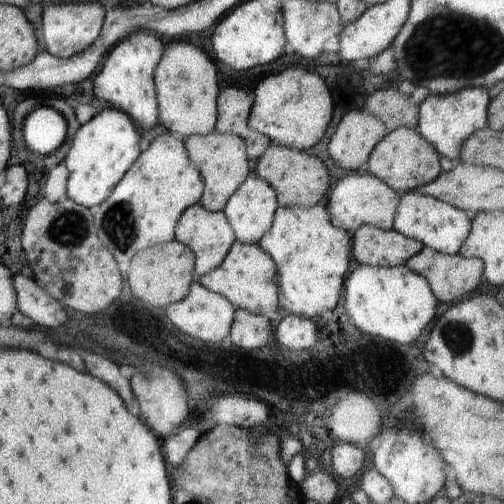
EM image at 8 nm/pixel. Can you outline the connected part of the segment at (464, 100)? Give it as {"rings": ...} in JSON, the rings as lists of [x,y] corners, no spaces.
{"rings":[[[466,87],[452,94],[429,94],[419,104],[419,126],[417,131],[429,142],[438,154],[460,162],[460,148],[468,136],[487,125],[487,110],[490,102],[487,90],[480,87]]]}

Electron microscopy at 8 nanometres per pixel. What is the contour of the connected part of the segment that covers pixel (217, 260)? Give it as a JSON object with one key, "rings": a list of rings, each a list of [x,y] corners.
{"rings":[[[196,203],[189,206],[178,219],[175,240],[186,244],[195,254],[194,274],[196,278],[199,278],[202,274],[212,272],[214,268],[218,268],[218,265],[222,264],[230,247],[236,241],[236,237],[224,211],[212,212],[206,210],[200,203]]]}

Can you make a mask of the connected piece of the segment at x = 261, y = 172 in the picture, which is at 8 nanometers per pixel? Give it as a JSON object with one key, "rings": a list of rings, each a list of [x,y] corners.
{"rings":[[[272,143],[253,164],[252,172],[260,180],[266,180],[274,189],[279,207],[314,206],[314,204],[325,201],[331,190],[328,169],[320,158],[276,143]]]}

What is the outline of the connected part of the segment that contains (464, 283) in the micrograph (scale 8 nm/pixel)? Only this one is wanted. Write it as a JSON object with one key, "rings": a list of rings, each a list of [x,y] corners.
{"rings":[[[423,247],[416,256],[411,256],[407,260],[406,267],[422,276],[428,282],[436,300],[445,303],[456,303],[457,301],[462,301],[464,296],[470,296],[471,292],[478,288],[483,278],[484,263],[474,257],[466,258],[460,253],[447,255],[436,252],[431,248]]]}

